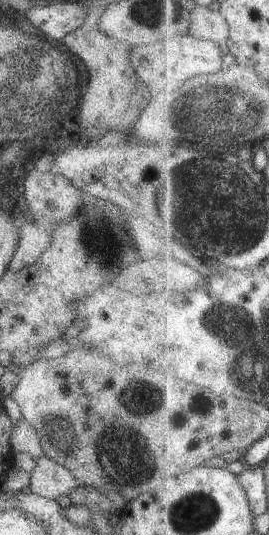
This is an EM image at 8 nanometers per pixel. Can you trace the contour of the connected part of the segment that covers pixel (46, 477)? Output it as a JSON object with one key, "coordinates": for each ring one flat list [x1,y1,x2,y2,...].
{"coordinates":[[44,454,35,459,35,466,29,475,31,492,45,499,54,500,79,485,66,468,52,462]]}

